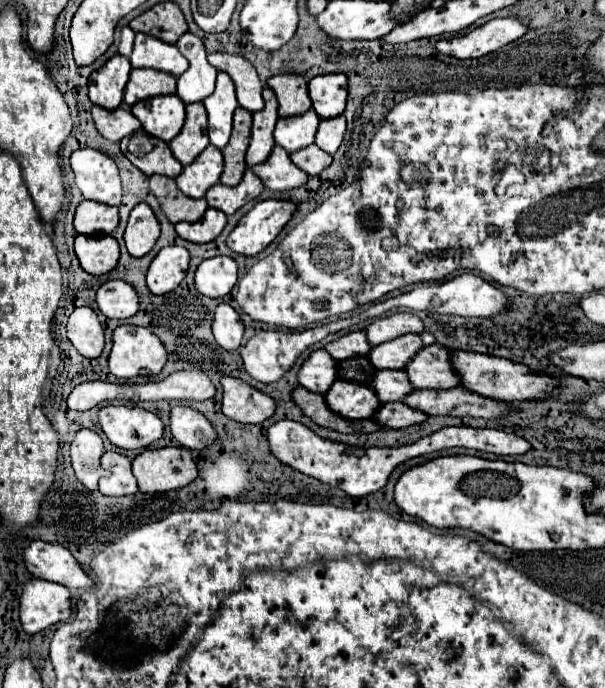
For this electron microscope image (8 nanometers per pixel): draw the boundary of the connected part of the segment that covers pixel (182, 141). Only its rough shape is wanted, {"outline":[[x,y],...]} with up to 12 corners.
{"outline":[[204,104],[186,106],[186,122],[168,144],[182,166],[210,144]]}

